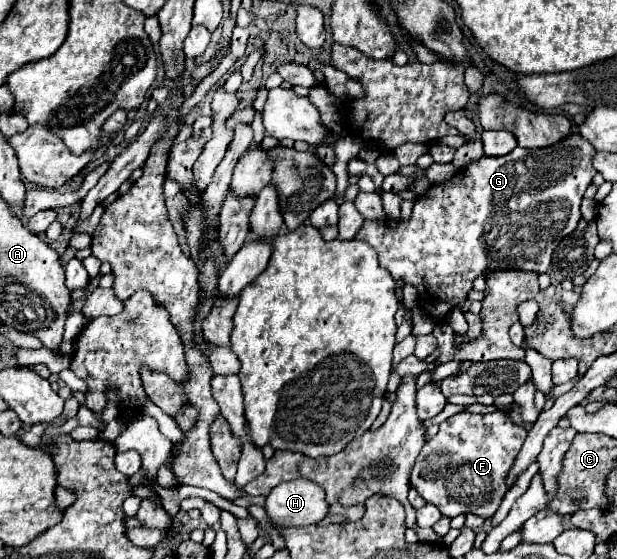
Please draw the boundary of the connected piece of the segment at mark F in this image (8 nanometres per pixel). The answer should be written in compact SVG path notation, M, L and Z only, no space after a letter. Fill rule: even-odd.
M467 411L457 413L440 425L440 431L436 433L436 437L426 441L412 469L410 483L412 487L418 489L418 493L428 503L436 505L442 511L442 515L456 517L460 513L474 513L484 519L494 517L494 513L498 511L504 499L504 493L508 491L508 487L504 485L506 473L512 467L524 439L526 439L526 429L520 425L514 425L512 419L501 411L489 414L475 414Z

